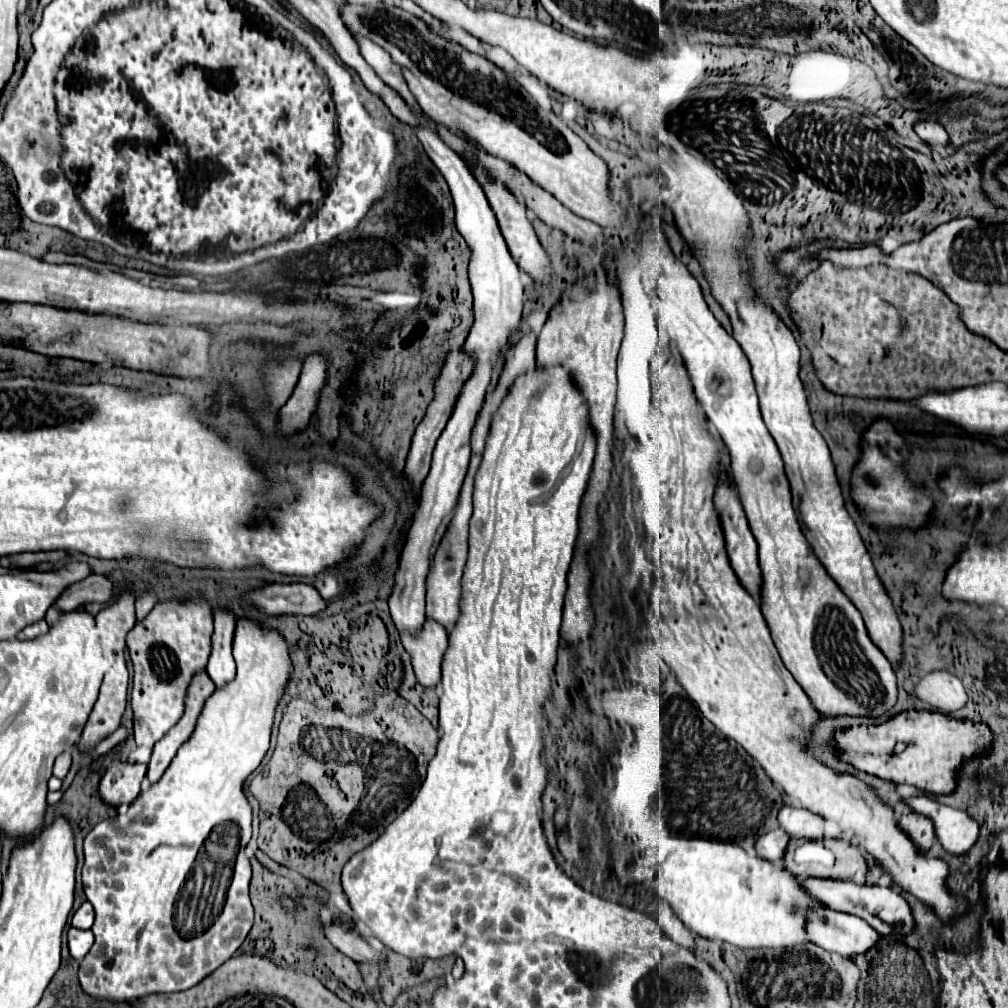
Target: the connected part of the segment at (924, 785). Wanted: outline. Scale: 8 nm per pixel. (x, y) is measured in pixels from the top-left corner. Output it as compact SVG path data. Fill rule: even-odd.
M916 709L898 713L876 727L852 727L836 735L838 749L842 749L844 759L856 769L894 783L914 785L932 795L946 795L954 791L954 783L958 783L958 779L954 779L954 775L958 775L958 767L974 755L986 755L992 741L990 727L982 723ZM900 743L904 743L906 749L896 753L896 745Z

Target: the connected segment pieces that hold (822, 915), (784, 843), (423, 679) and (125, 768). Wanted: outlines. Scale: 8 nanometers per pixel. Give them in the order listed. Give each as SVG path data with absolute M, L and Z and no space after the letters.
M818 909L810 915L808 925L810 939L826 951L834 951L842 957L854 957L872 949L882 935L876 933L866 921L850 913L832 909Z
M774 829L766 835L762 835L756 843L756 853L764 859L768 859L770 863L774 865L780 865L782 863L782 855L788 847L788 841L790 841L790 835L786 835L786 831L782 829Z
M426 619L418 635L400 635L404 649L412 657L414 673L424 687L436 687L440 681L440 663L448 647L448 633L434 619Z
M114 763L106 769L100 781L100 795L106 803L120 807L122 803L130 805L140 793L140 783L146 775L144 763Z

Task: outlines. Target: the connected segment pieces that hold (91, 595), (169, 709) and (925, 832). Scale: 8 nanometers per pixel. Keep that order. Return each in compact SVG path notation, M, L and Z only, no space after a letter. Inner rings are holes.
M88 575L84 581L78 581L64 589L64 593L54 603L56 609L74 611L84 603L98 601L106 603L112 599L112 583L106 581L102 575Z
M206 599L158 601L152 611L126 635L126 649L134 665L130 707L138 745L154 747L158 739L184 713L184 695L196 671L204 669L210 655L212 611Z
M908 813L906 817L900 819L900 827L912 837L912 841L924 853L932 847L932 841L934 841L934 825L930 823L930 819L926 819L926 815Z

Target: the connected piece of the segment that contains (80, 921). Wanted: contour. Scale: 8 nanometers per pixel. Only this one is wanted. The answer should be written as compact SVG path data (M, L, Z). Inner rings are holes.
M84 901L84 903L80 905L80 909L74 913L72 925L74 925L76 929L90 929L92 923L94 923L94 909L92 909L92 905L90 905L88 901Z

